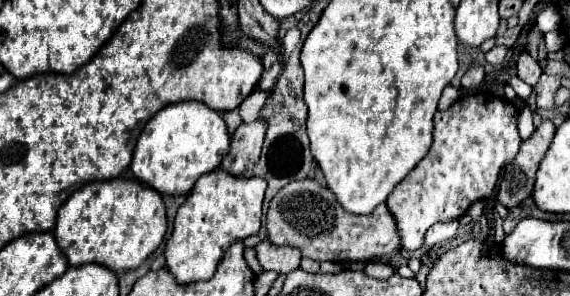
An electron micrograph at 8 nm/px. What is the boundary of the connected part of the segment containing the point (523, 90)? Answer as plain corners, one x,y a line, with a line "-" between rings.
517,75
509,77
509,81
507,81
507,83
513,87
513,91
517,93
517,97
521,97
521,99
529,97
529,93
531,93
531,87
529,87
525,81
521,81

